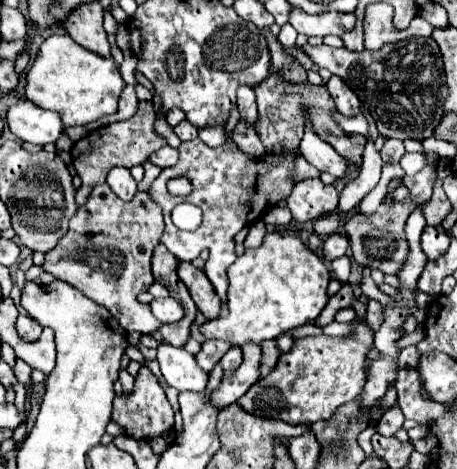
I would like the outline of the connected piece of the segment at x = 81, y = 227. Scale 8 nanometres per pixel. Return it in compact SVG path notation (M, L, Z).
M98 184L88 196L88 202L70 220L68 234L46 254L44 270L108 308L126 332L152 334L160 328L160 322L152 316L150 306L140 304L136 296L146 292L154 282L150 258L152 250L160 244L162 232L162 210L152 202L148 192L136 192L130 202L124 202L112 194L108 184Z

